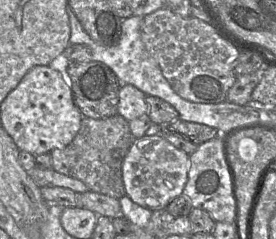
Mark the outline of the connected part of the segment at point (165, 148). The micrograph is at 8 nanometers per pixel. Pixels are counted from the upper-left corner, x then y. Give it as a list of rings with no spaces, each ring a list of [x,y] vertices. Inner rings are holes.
[[[160,134],[135,139],[122,164],[126,195],[134,203],[152,211],[165,209],[172,199],[183,194],[188,180],[188,170],[189,155]]]

